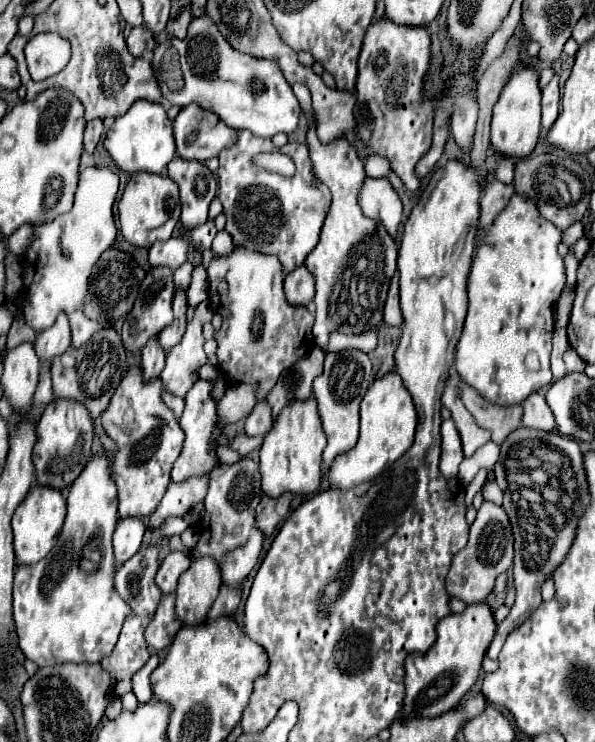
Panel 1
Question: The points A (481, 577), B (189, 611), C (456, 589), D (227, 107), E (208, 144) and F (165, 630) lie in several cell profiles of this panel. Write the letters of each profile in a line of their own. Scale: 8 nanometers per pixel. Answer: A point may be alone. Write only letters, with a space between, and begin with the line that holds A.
A C
B
D
E
F

